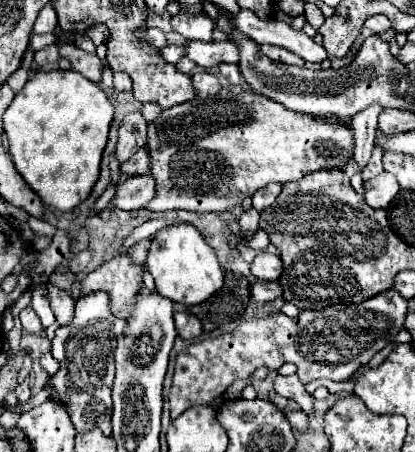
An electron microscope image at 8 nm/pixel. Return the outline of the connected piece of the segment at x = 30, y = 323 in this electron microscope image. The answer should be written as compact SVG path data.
M24 308L20 312L20 322L22 322L22 328L30 334L42 334L44 332L44 326L40 324L40 318L34 314L32 308Z

